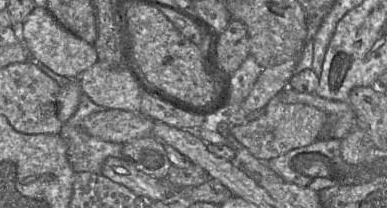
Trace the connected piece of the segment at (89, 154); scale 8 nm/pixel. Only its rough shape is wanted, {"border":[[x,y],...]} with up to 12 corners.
{"border":[[82,93],[77,111],[59,134],[75,173],[100,174],[122,144],[81,129],[86,117],[107,108]]}

